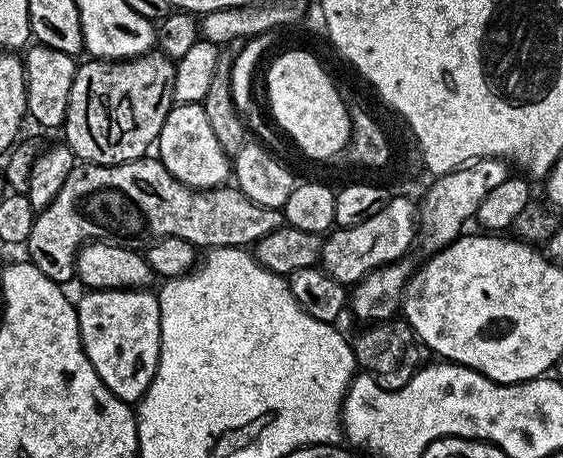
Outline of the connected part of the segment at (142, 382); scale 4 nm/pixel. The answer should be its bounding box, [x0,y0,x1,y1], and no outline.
[77,289,160,403]

